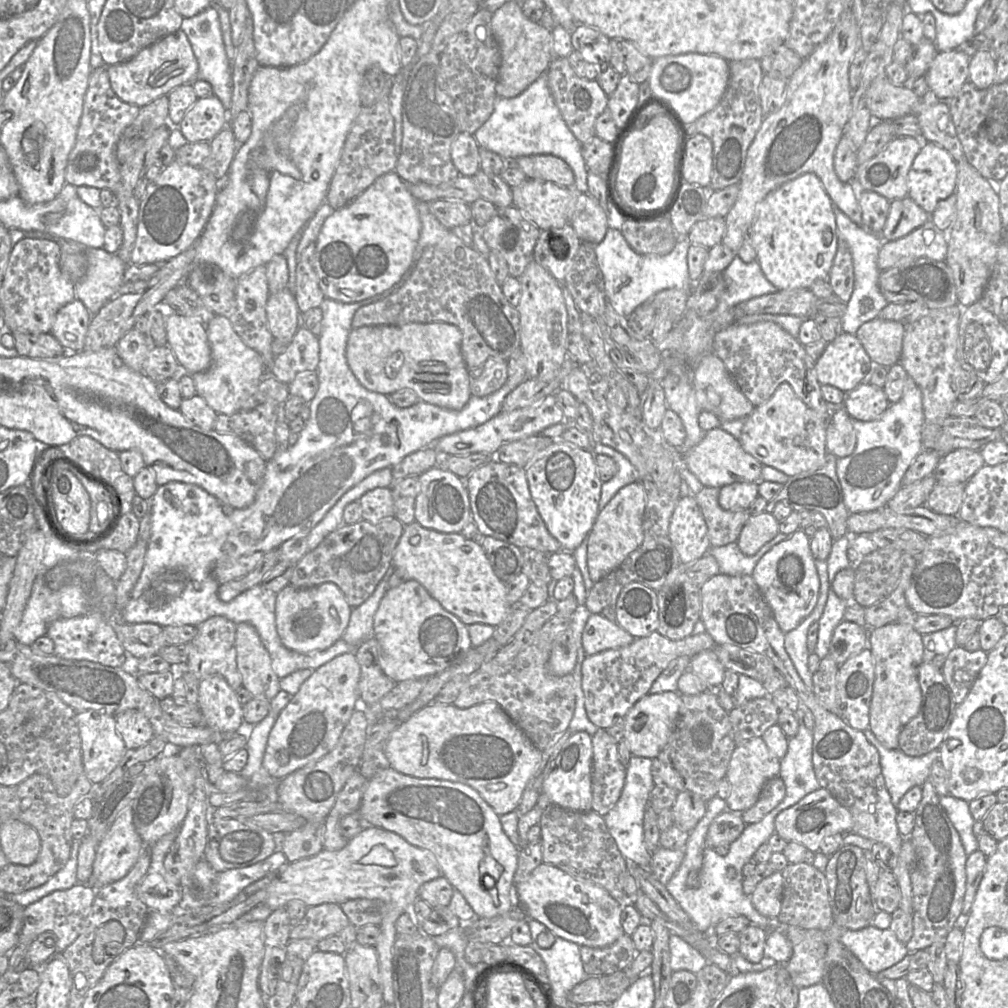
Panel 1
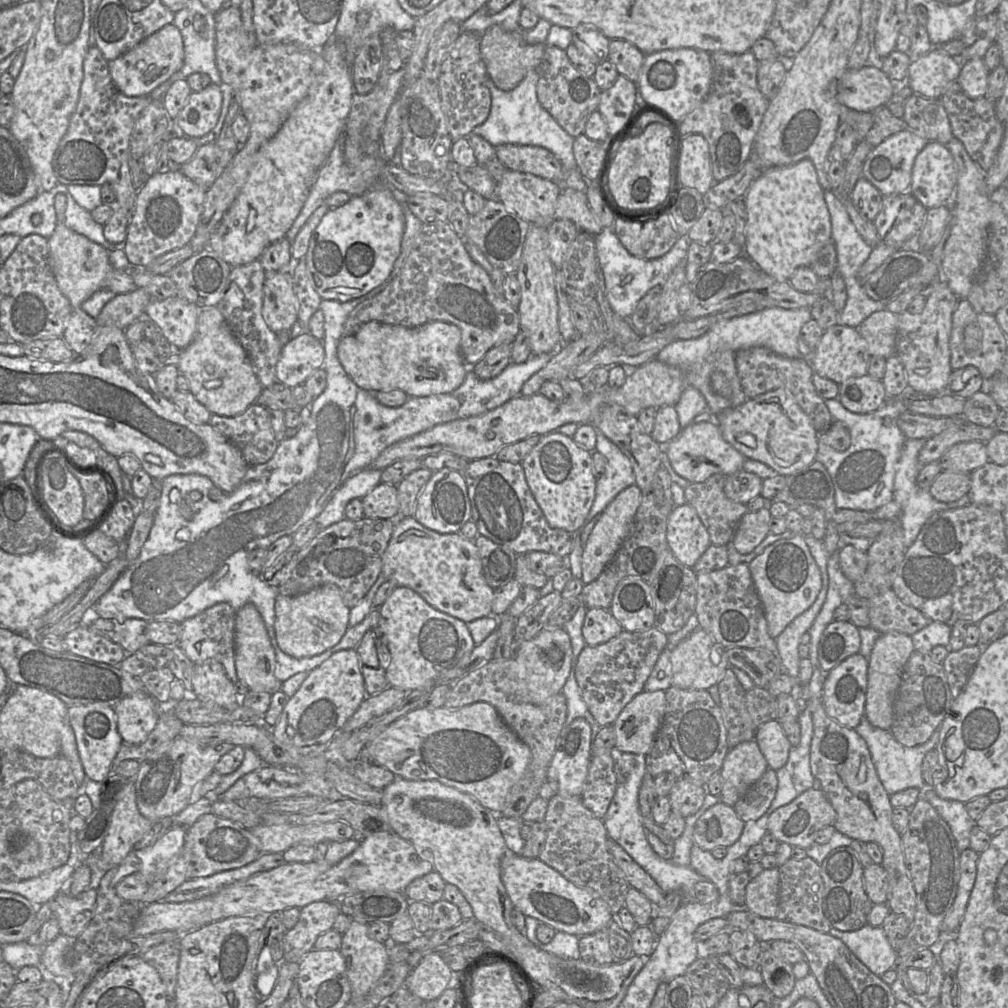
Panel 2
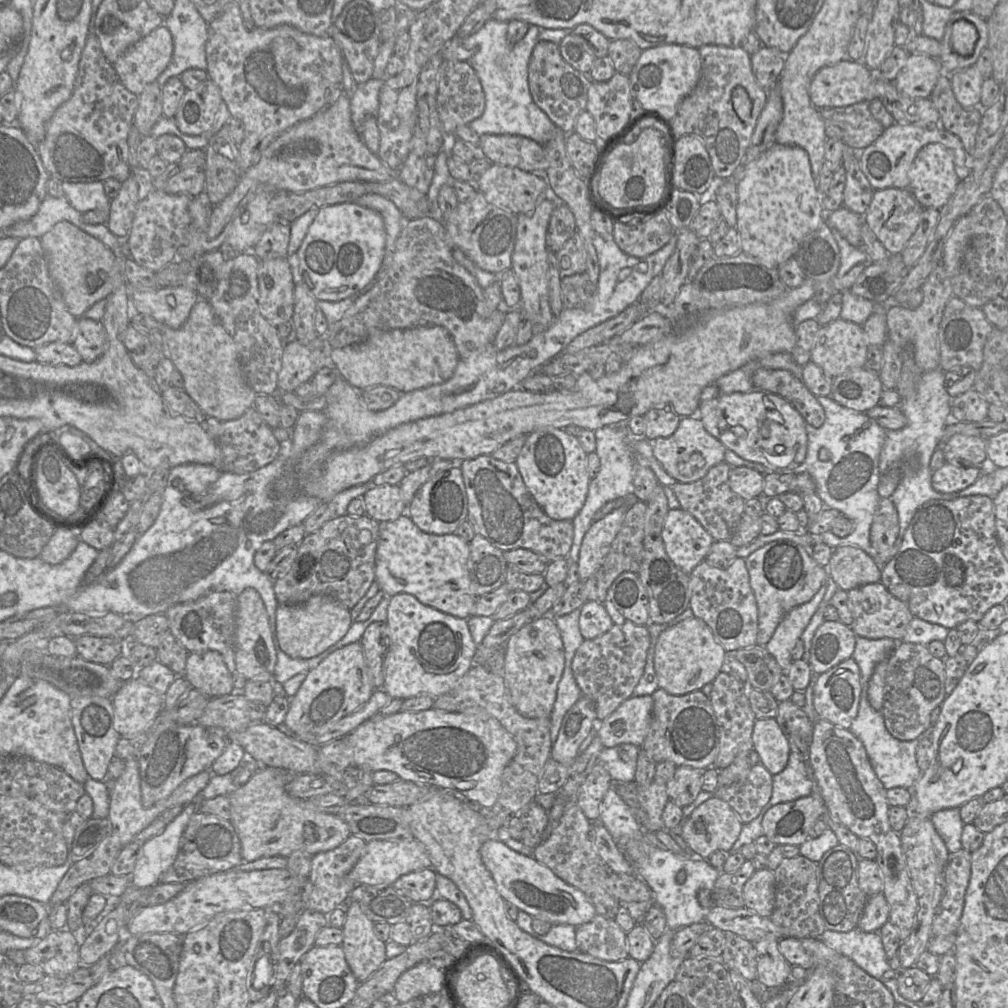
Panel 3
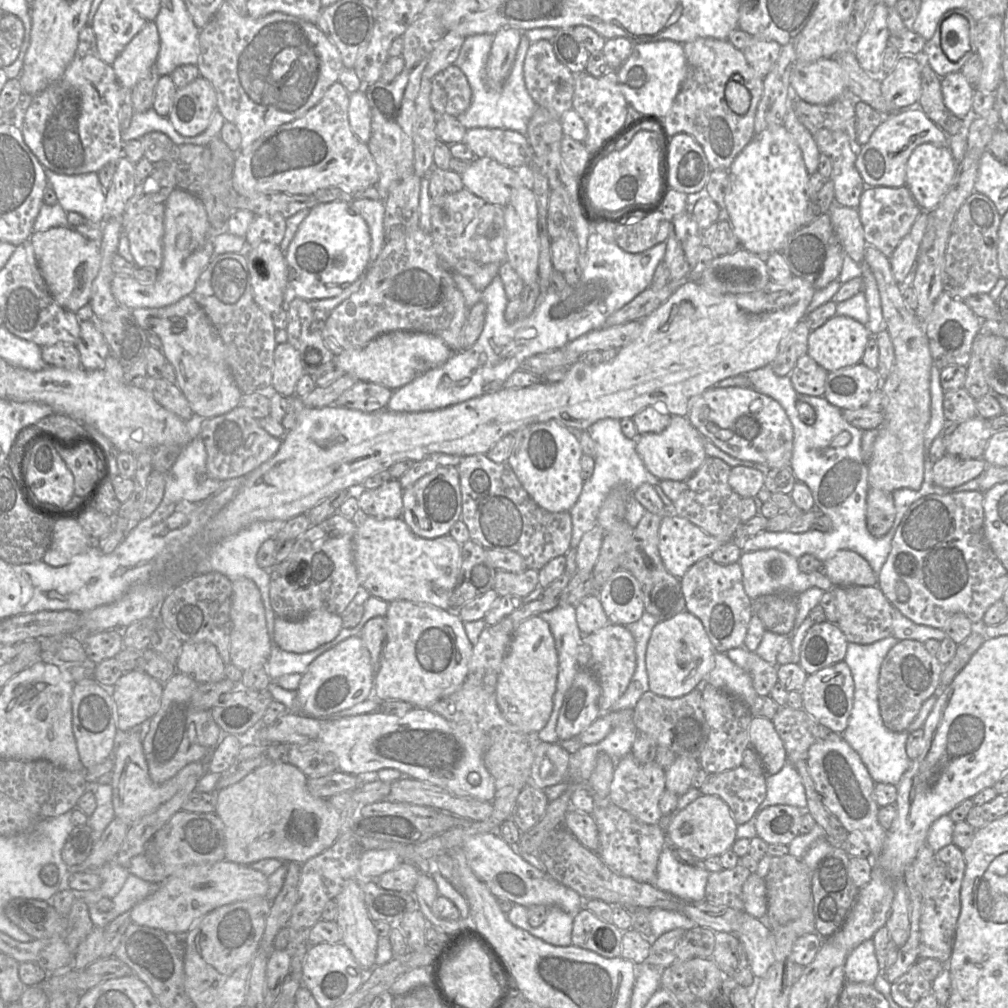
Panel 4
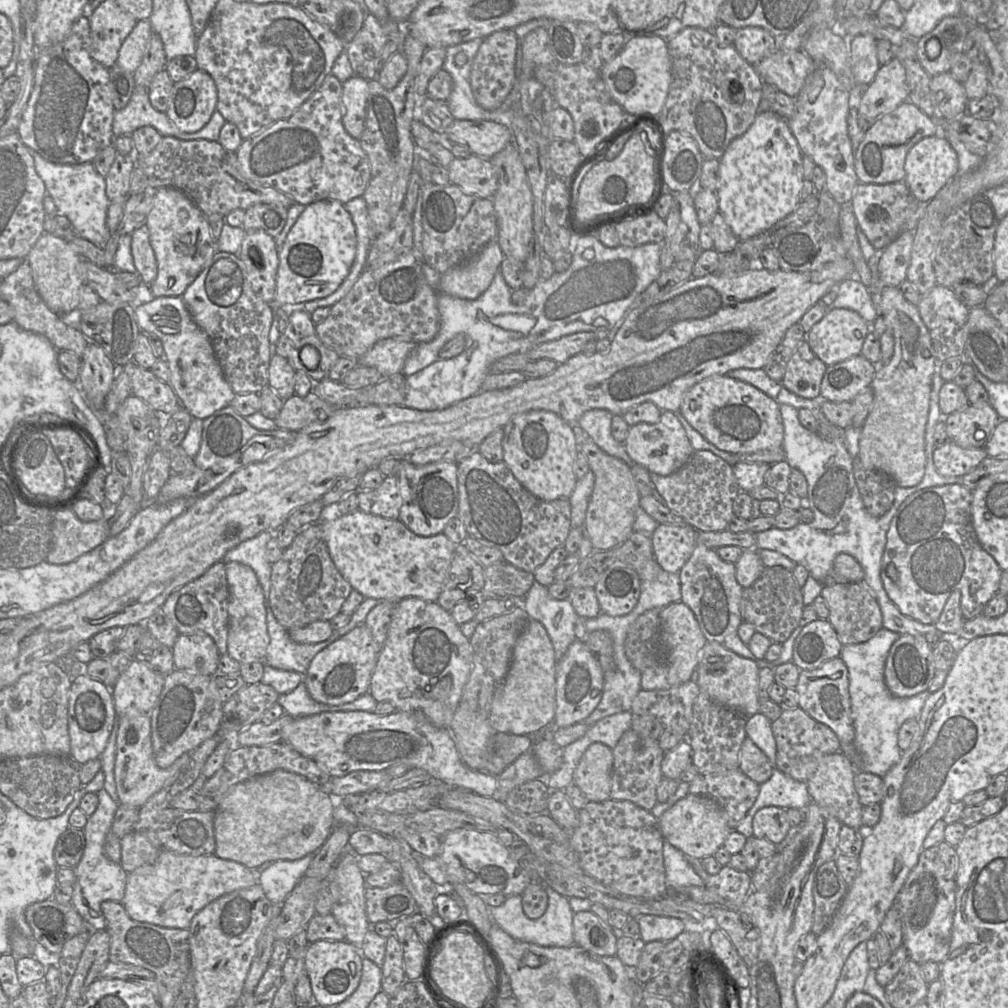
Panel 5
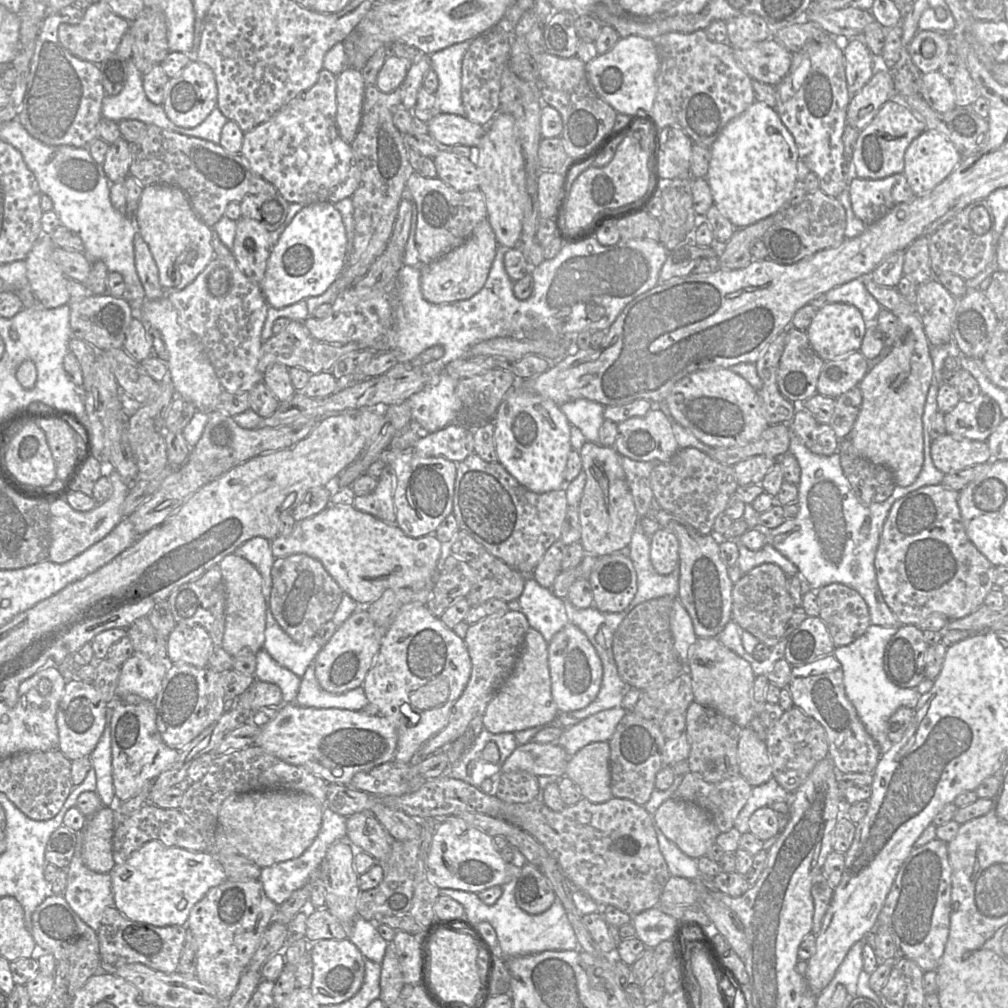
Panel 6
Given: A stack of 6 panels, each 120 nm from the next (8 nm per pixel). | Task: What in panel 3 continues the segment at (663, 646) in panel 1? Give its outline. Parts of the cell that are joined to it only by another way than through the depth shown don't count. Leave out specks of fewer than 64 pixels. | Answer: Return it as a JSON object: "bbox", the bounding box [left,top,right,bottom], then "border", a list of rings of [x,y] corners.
{"bbox":[572,622,649,724],"border":[[[626,622],[614,624],[609,631],[592,640],[584,639],[578,647],[572,660],[573,676],[582,695],[594,704],[597,724],[633,696],[634,688],[644,672],[649,646],[647,627]]]}

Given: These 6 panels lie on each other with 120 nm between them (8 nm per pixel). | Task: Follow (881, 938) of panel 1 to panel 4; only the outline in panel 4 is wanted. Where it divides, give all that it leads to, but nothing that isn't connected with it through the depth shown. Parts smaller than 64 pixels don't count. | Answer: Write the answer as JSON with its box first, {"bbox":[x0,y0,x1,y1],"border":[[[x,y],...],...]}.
{"bbox":[845,939,880,984],"border":[[[873,939],[852,950],[845,963],[846,982],[873,984],[880,973]]]}

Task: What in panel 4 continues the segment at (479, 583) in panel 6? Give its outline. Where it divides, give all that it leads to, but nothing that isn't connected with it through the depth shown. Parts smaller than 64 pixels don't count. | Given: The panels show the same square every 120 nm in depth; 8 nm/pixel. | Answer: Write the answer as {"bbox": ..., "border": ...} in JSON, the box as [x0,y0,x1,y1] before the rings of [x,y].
{"bbox":[494,569,539,598],"border":[[[526,569],[523,572],[497,570],[494,590],[499,596],[517,595],[525,598],[539,587],[539,570]]]}

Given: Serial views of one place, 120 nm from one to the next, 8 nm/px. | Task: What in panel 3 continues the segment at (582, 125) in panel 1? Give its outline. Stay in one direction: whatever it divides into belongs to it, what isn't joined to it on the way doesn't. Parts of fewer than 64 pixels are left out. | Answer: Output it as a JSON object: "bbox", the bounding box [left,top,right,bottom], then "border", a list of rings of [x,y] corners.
{"bbox":[528,41,592,133],"border":[[[538,41],[529,61],[528,83],[534,102],[564,133],[574,132],[578,116],[586,111],[588,89],[592,80],[588,73],[576,70],[562,57],[559,44]]]}

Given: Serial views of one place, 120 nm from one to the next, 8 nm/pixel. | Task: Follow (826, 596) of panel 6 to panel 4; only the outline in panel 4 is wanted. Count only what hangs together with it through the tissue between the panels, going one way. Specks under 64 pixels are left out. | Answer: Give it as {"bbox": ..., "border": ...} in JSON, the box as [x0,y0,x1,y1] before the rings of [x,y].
{"bbox":[833,586,893,644],"border":[[[833,586],[837,607],[837,626],[846,636],[848,642],[872,644],[892,636],[893,604],[882,590],[876,586]]]}

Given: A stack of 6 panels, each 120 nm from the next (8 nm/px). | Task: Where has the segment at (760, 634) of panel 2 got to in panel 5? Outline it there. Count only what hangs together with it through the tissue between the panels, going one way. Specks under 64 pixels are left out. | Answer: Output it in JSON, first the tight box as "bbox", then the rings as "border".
{"bbox":[678,543,743,644],"border":[[[698,543],[678,574],[681,585],[681,602],[694,613],[707,641],[722,644],[726,636],[737,632],[743,622],[741,615],[743,588],[736,579],[735,563],[722,560],[715,549]]]}

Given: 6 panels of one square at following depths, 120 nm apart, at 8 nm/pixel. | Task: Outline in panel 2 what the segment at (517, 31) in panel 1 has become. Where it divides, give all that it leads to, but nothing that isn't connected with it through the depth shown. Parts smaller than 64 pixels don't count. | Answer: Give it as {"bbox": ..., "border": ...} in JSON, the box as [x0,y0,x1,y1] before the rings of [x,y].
{"bbox":[480,25,546,91],"border":[[[500,25],[489,27],[481,34],[480,51],[487,72],[495,86],[504,91],[514,89],[524,79],[531,69],[540,64],[546,43],[529,44],[517,32],[505,30]]]}

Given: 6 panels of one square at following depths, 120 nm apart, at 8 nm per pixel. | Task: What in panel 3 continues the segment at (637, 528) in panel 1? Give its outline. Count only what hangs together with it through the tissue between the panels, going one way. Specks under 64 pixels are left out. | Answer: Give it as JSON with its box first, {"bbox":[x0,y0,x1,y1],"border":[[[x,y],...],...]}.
{"bbox":[579,507,630,580],"border":[[[630,507],[614,509],[591,524],[585,533],[579,552],[579,580],[588,580],[603,564],[611,544],[618,534]]]}

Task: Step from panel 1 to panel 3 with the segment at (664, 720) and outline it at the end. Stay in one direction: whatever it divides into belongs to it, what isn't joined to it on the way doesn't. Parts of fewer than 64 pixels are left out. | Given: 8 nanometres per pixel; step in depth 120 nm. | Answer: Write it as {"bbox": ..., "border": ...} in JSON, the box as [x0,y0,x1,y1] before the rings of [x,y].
{"bbox":[596,695,652,747],"border":[[[651,695],[631,696],[605,720],[598,722],[596,735],[604,747],[625,743],[642,747],[650,728],[652,709]]]}

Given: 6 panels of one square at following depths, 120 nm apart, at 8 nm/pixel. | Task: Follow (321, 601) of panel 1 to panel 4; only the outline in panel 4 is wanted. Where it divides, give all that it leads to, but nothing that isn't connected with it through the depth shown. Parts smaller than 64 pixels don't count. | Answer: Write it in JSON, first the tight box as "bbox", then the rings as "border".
{"bbox":[275,610,342,653],"border":[[[314,610],[297,621],[275,618],[275,642],[280,649],[290,653],[311,652],[337,637],[342,617],[325,610]]]}

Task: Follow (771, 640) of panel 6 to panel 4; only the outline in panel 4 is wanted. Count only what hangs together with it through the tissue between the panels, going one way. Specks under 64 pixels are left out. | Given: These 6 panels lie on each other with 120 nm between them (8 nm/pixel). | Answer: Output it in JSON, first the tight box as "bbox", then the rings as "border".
{"bbox":[752,594,799,634],"border":[[[767,594],[752,600],[752,615],[756,614],[765,630],[790,634],[798,612],[799,594]]]}

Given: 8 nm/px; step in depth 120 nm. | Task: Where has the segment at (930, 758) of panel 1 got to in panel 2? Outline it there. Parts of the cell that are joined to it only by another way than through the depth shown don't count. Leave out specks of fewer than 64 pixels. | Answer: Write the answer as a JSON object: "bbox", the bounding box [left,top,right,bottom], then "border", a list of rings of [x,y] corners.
{"bbox":[854,716,940,796],"border":[[[865,716],[854,730],[865,740],[878,777],[890,796],[908,788],[916,788],[921,792],[927,789],[927,784],[922,776],[922,763],[925,755],[936,749],[940,737],[940,727],[927,742],[915,747],[903,746],[894,738],[890,730],[873,726]]]}

